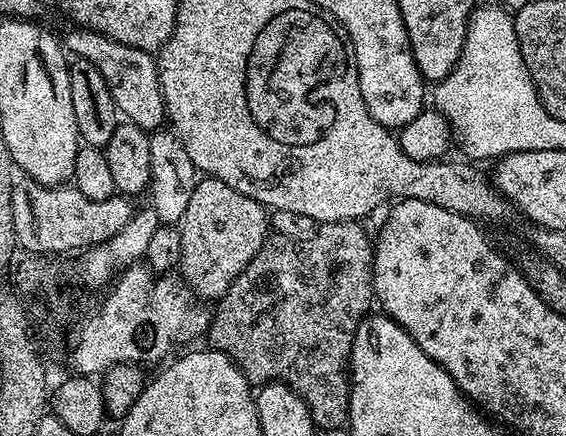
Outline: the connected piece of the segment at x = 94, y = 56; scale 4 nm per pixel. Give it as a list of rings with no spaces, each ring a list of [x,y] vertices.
[[[75,26],[72,29],[67,40],[65,36],[66,51],[72,57],[93,62],[93,66],[101,70],[101,78],[105,78],[105,86],[109,86],[109,94],[113,94],[113,102],[119,108],[120,117],[126,123],[135,124],[148,134],[162,129],[163,116],[166,117],[168,111],[163,105],[163,91],[156,57],[150,52],[125,46],[125,42],[117,42],[88,28]]]

